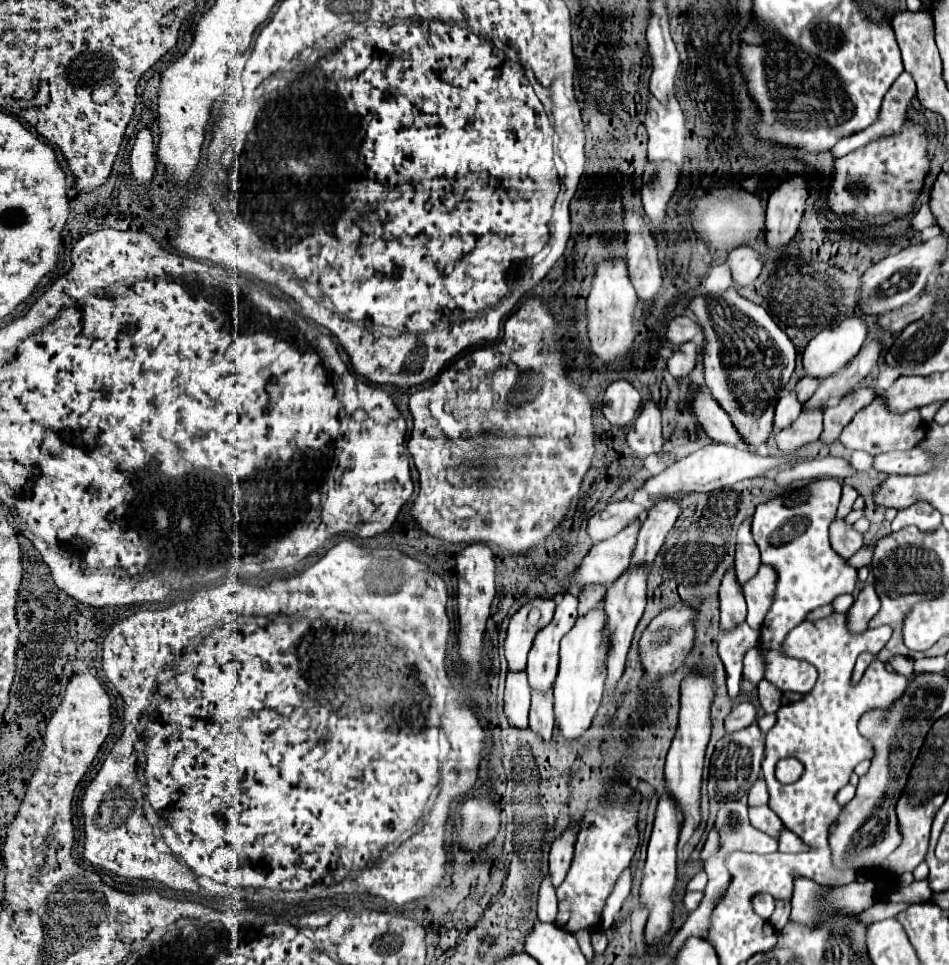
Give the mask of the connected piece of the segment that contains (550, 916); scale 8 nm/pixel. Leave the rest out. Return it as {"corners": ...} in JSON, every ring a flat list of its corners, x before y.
{"corners":[[546,876,546,880,540,886,540,894,538,894,538,920,540,922,554,922,556,914,558,914,556,892,550,884,550,876]]}

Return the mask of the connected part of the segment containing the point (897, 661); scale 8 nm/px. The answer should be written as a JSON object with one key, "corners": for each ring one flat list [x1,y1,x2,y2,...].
{"corners":[[894,656,894,658,890,658,890,666,898,672,898,674,902,674,902,676,912,676,914,674,914,660,912,658,908,658,908,656]]}

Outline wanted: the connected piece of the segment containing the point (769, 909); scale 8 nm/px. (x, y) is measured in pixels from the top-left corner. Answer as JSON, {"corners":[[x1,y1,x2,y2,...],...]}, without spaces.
{"corners":[[756,894,752,904,754,904,754,912,764,920,768,920,772,916,774,908,776,908,776,902,774,902,774,898,770,894]]}

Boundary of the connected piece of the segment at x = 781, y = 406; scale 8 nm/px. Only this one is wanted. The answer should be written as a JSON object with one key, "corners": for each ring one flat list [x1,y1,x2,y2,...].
{"corners":[[788,390,784,396,778,398,776,402,776,412,774,412,774,426,786,428,790,426,798,414,802,412,802,402,796,398,794,390]]}

